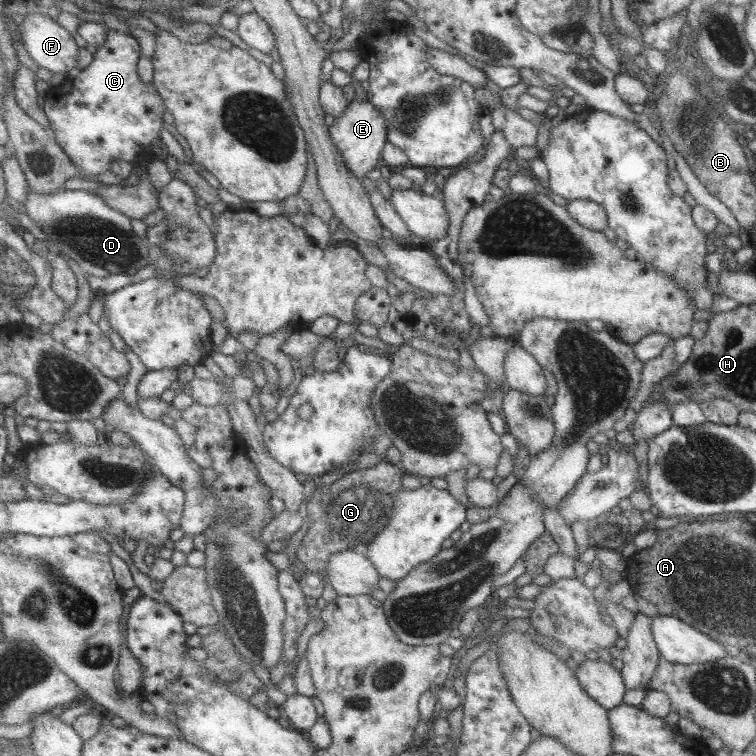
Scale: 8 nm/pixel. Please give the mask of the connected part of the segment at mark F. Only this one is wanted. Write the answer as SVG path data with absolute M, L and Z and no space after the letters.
M30 14L23 23L24 52L32 57L39 67L46 68L55 74L75 75L80 71L80 47L73 38L74 33L65 30L54 18L46 14Z

